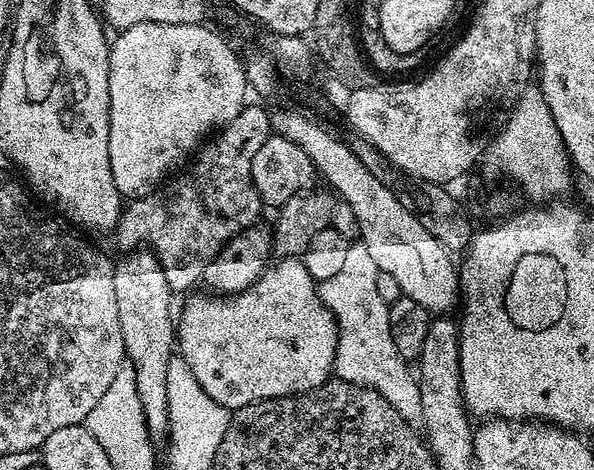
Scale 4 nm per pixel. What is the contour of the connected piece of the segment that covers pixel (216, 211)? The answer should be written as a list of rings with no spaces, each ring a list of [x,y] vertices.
[[[254,102],[247,103],[246,107],[240,110],[240,114],[232,118],[232,122],[225,124],[217,135],[205,141],[201,149],[202,157],[198,161],[195,159],[189,167],[179,171],[173,178],[167,179],[154,191],[146,196],[139,196],[137,200],[129,201],[123,207],[122,219],[118,221],[112,233],[113,239],[118,239],[122,250],[134,250],[139,246],[145,246],[160,262],[164,278],[168,278],[175,293],[190,290],[185,288],[192,287],[194,283],[197,285],[201,281],[204,266],[208,266],[218,257],[220,249],[235,234],[259,223],[261,216],[258,215],[264,211],[264,205],[252,178],[252,162],[256,150],[260,150],[260,146],[271,134],[271,113],[267,110],[265,112]]]

